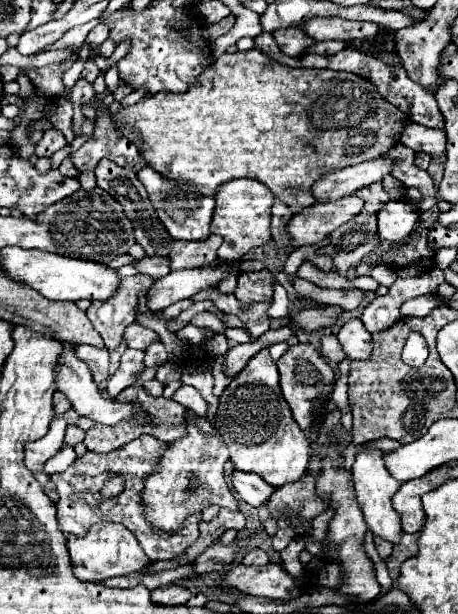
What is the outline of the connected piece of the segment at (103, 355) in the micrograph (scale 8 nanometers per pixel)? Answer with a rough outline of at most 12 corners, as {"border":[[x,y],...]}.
{"border":[[80,344],[78,358],[90,366],[98,384],[108,378],[106,346]]}

